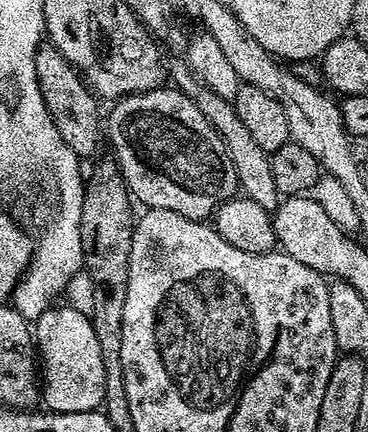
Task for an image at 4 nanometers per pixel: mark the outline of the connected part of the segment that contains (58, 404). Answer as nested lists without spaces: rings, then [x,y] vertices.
[[[70,306],[59,307],[47,308],[33,321],[37,360],[41,365],[42,403],[53,412],[96,411],[105,398],[105,373],[91,317]]]

